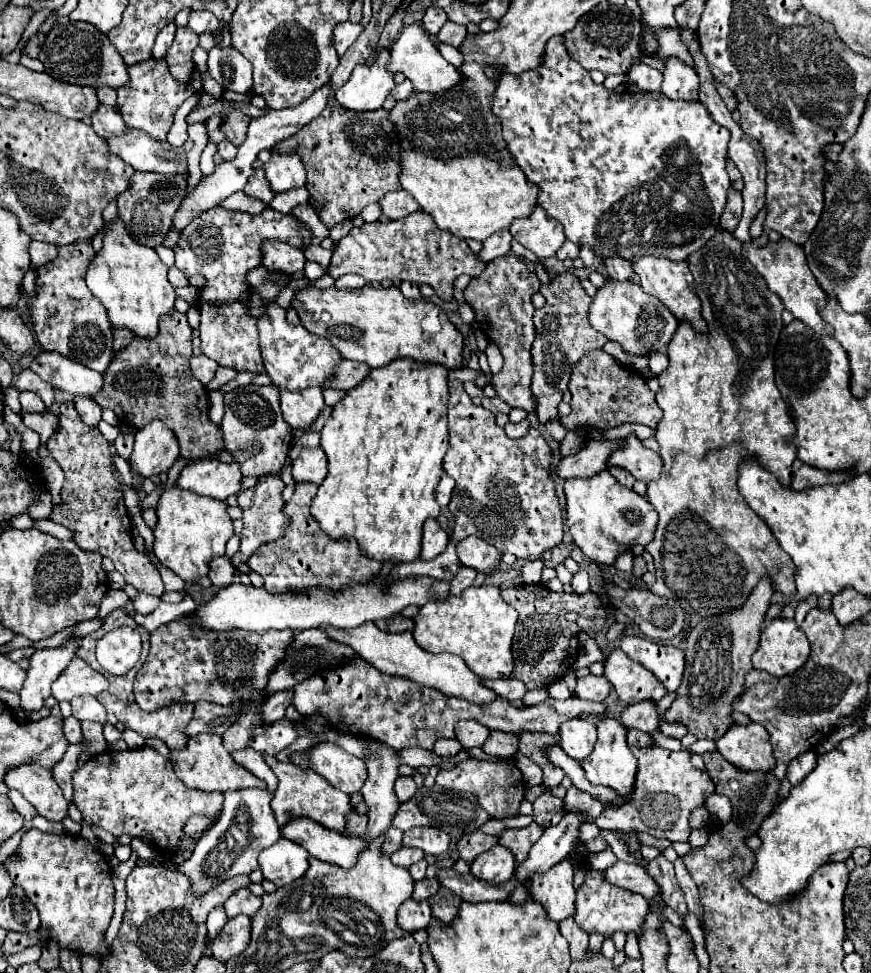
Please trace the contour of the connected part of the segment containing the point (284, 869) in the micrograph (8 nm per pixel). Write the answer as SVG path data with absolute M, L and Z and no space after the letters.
M278 838L278 842L260 852L258 864L266 880L276 886L286 886L308 870L308 858L310 854L302 846L286 838Z

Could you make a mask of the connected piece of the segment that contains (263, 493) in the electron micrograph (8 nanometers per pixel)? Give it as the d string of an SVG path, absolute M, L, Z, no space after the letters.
M262 476L260 484L254 488L248 488L246 492L238 494L238 506L244 512L244 530L240 536L240 550L232 556L232 566L238 568L238 564L246 562L250 558L250 554L262 546L262 542L272 542L274 538L282 536L282 530L286 530L286 516L282 514L282 490L284 490L284 482L278 476Z

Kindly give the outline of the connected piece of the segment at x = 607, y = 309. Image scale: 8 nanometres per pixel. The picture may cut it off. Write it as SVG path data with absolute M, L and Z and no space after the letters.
M608 276L604 286L598 288L596 296L592 298L588 318L598 332L602 332L612 342L620 342L630 354L654 354L662 350L668 346L678 328L676 316L658 298L646 294L642 286L632 280L616 282Z

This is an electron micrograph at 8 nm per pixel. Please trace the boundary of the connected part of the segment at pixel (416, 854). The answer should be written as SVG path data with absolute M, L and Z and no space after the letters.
M400 848L396 850L394 854L390 854L390 860L396 864L396 866L402 866L402 868L408 868L412 864L416 864L418 860L424 858L424 850L420 848Z

